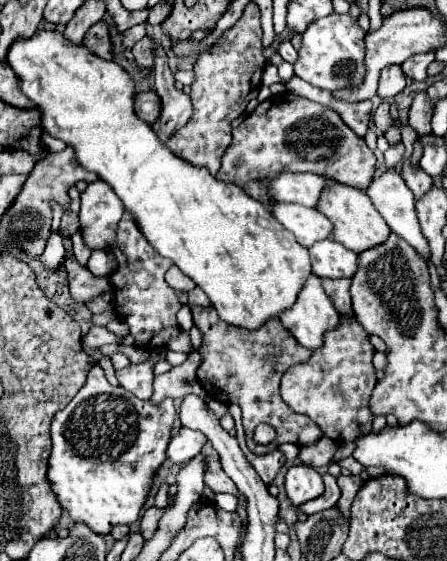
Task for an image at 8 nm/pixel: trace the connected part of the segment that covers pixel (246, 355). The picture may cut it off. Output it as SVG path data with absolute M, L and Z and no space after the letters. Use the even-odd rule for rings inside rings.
M191 306L195 326L203 332L203 346L199 348L203 362L197 370L197 380L205 388L205 392L223 402L223 404L239 404L243 410L243 426L247 434L247 446L255 454L267 454L269 450L277 450L281 444L297 444L309 446L323 438L323 432L315 422L303 414L297 414L285 406L279 394L279 382L283 374L301 362L311 358L311 352L303 348L285 326L281 326L279 318L269 320L261 330L243 330L223 322L213 308ZM257 424L271 424L277 430L277 438L269 446L257 446L253 440L253 432Z

